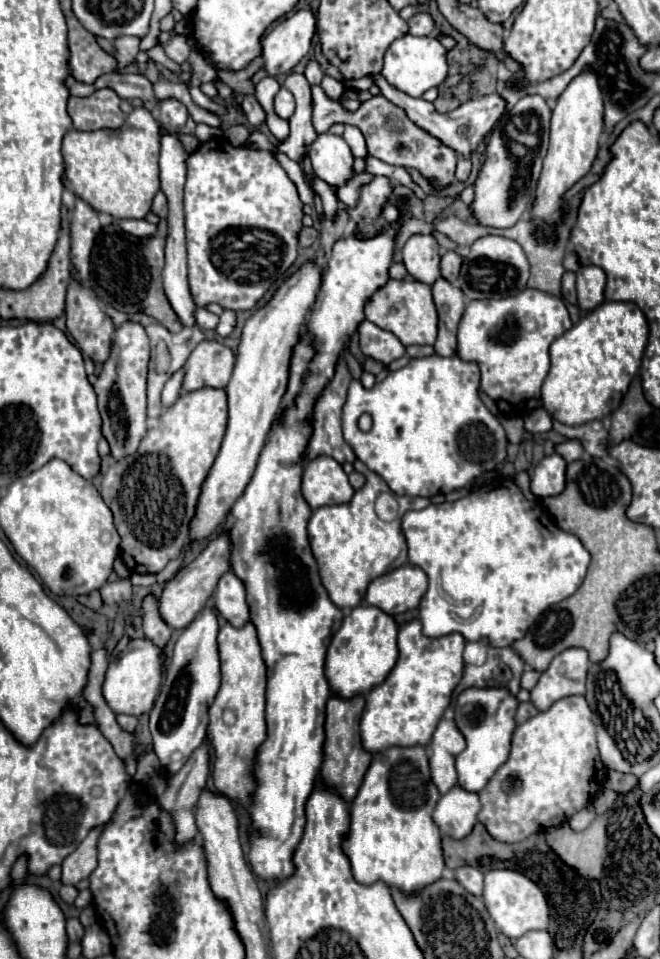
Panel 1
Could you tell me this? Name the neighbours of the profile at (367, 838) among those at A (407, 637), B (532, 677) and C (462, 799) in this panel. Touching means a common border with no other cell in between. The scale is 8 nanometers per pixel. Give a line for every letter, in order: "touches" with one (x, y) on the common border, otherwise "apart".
A: touches (400, 745)
B: apart
C: touches (433, 818)

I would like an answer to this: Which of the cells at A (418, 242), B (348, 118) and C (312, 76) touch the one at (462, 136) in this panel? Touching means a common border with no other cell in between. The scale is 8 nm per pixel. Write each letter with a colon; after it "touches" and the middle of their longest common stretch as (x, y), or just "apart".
A: apart
B: touches (418, 125)
C: apart

